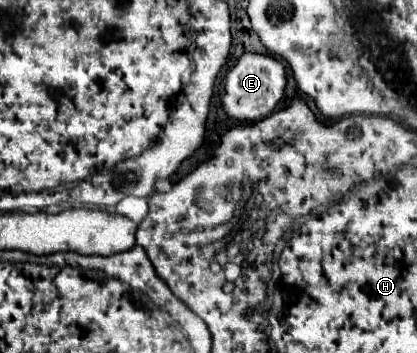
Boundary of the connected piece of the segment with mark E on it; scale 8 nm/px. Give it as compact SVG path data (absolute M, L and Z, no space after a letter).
M246 52L238 58L236 66L228 70L226 74L226 86L224 86L224 96L222 96L222 106L230 118L236 118L240 122L252 122L258 118L266 118L272 114L276 104L282 100L284 90L286 90L286 66L272 58L270 54L256 54L256 52Z

